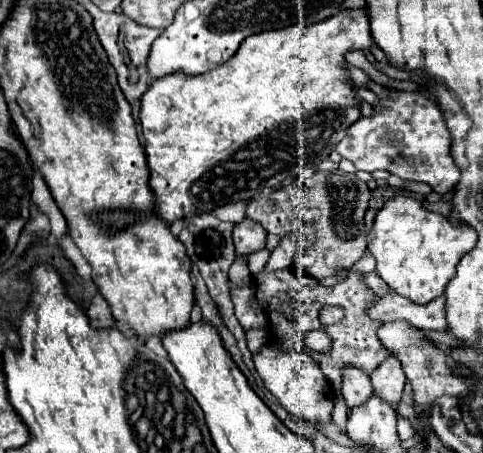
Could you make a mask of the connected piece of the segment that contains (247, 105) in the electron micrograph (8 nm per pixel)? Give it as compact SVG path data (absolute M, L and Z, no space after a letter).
M356 8L356 10L340 10L338 14L312 24L312 26L286 26L286 30L266 30L262 34L252 34L242 42L238 48L238 54L230 58L230 62L206 72L198 74L194 78L186 78L186 74L170 74L166 78L154 80L146 94L140 98L140 124L142 132L146 138L146 160L150 168L150 188L156 196L156 212L162 220L168 224L174 222L176 218L190 216L192 210L198 212L210 212L218 206L232 204L238 200L254 200L258 198L266 188L278 190L296 176L300 176L308 168L316 168L322 160L330 156L334 146L346 136L346 130L360 118L360 102L362 98L358 96L358 90L350 84L350 72L348 72L348 62L346 62L346 52L350 50L362 50L368 52L374 44L374 38L370 34L370 20L368 20L368 10L366 8Z

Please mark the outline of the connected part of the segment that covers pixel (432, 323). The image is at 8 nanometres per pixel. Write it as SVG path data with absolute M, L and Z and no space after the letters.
M388 294L378 296L378 300L372 304L368 314L380 322L396 322L404 320L412 324L414 328L420 328L424 332L448 332L446 330L446 296L438 296L436 300L430 300L428 304L416 304L400 294Z

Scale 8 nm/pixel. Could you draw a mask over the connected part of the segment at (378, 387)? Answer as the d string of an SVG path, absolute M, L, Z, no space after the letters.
M388 358L386 362L382 362L382 366L378 366L378 370L370 374L370 380L374 386L374 396L382 398L394 410L398 410L402 388L406 384L406 376L398 358Z

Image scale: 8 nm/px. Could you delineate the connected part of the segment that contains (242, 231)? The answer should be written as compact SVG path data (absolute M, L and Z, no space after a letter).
M244 218L234 226L236 254L252 254L264 248L264 240L266 240L266 230L250 218Z

